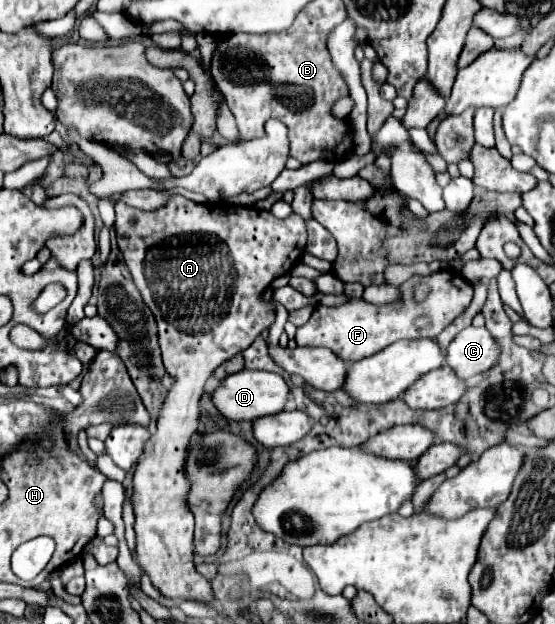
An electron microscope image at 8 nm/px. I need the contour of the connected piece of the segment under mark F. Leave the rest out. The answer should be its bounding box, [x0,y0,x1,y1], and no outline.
[297,270,473,362]

